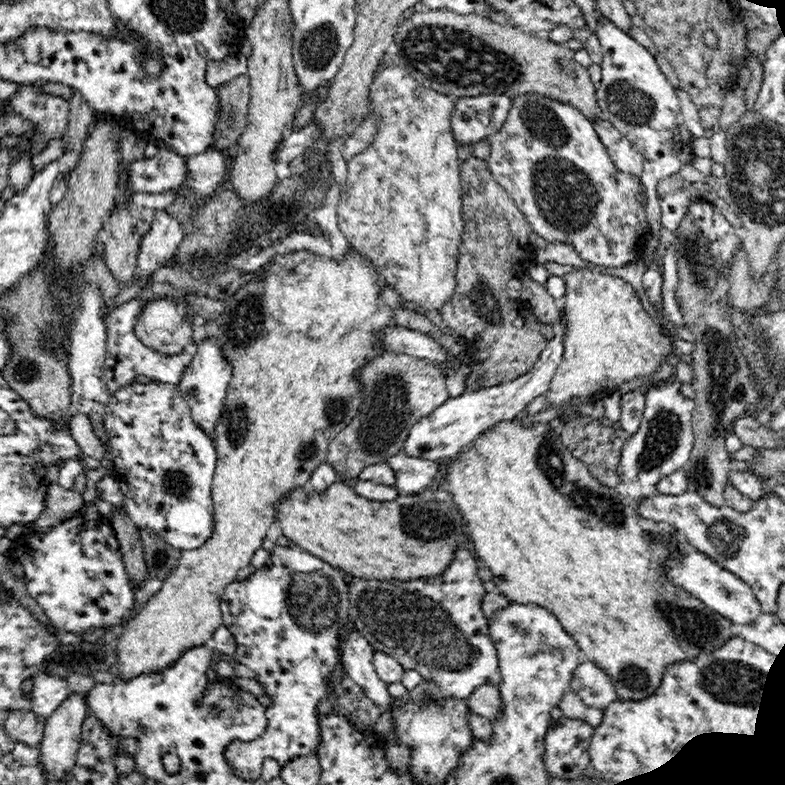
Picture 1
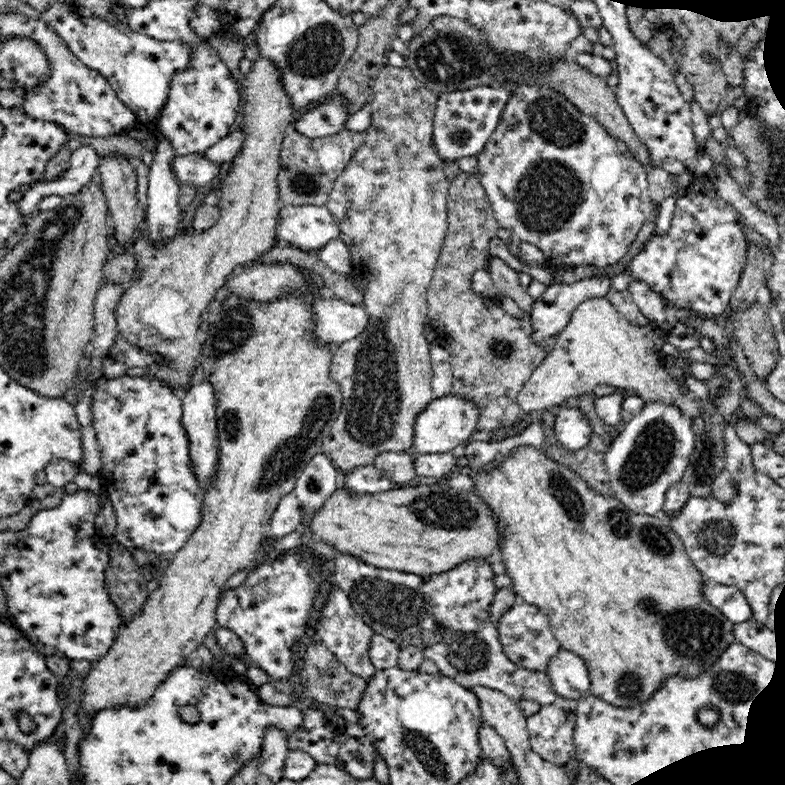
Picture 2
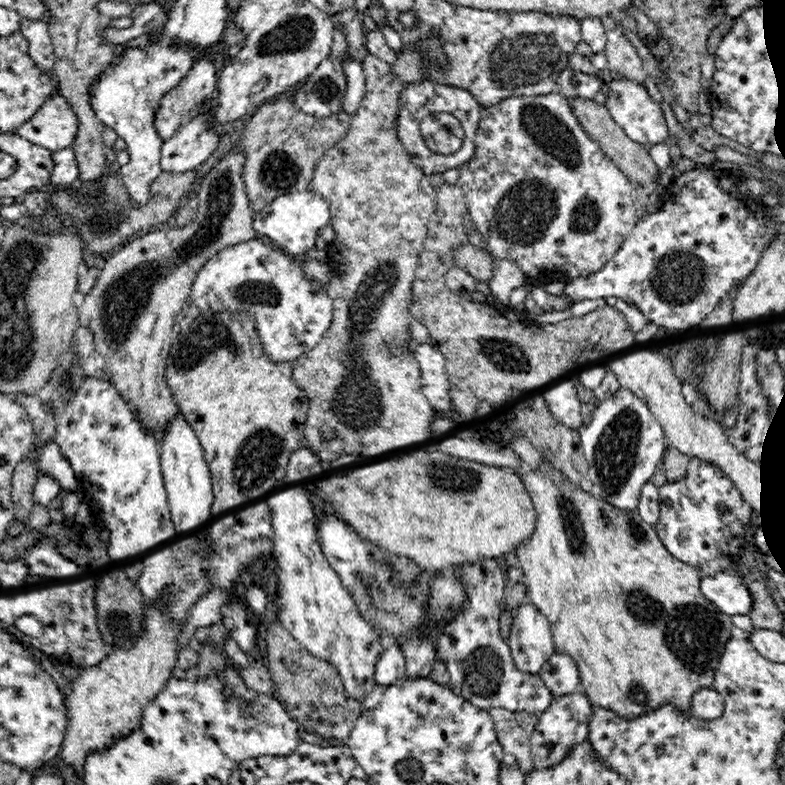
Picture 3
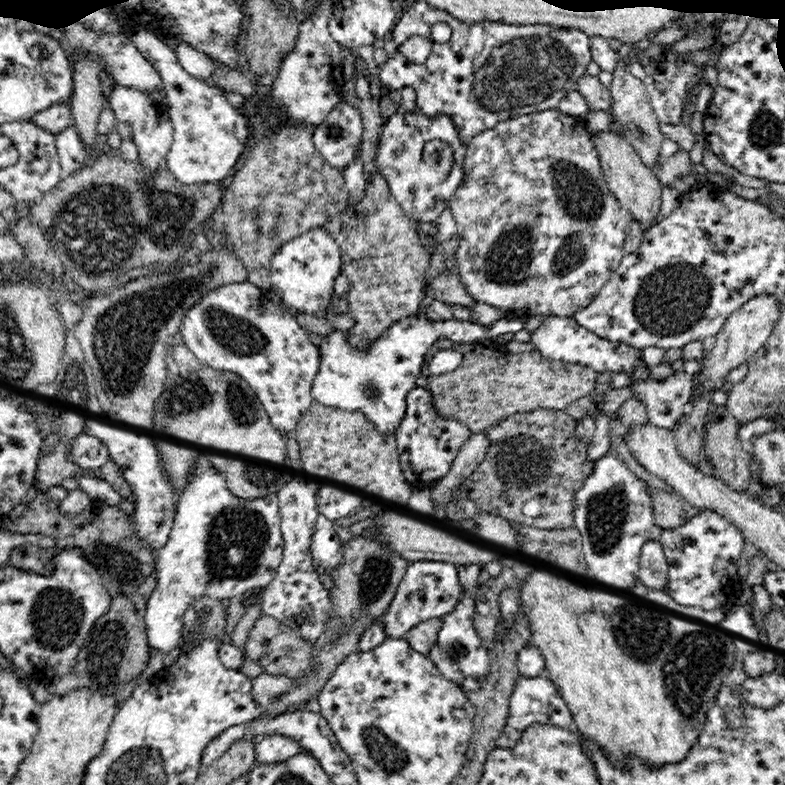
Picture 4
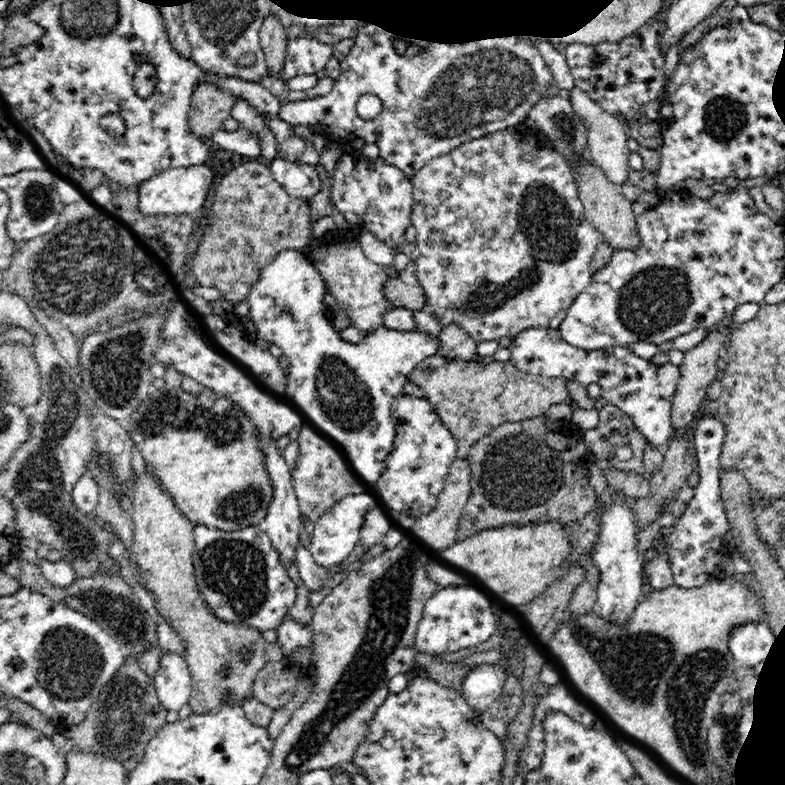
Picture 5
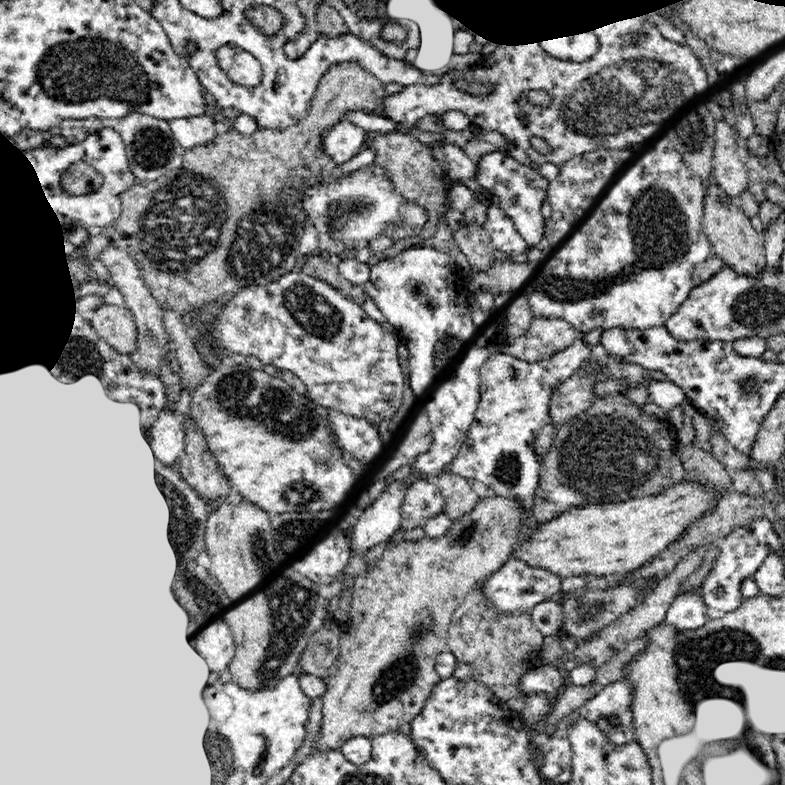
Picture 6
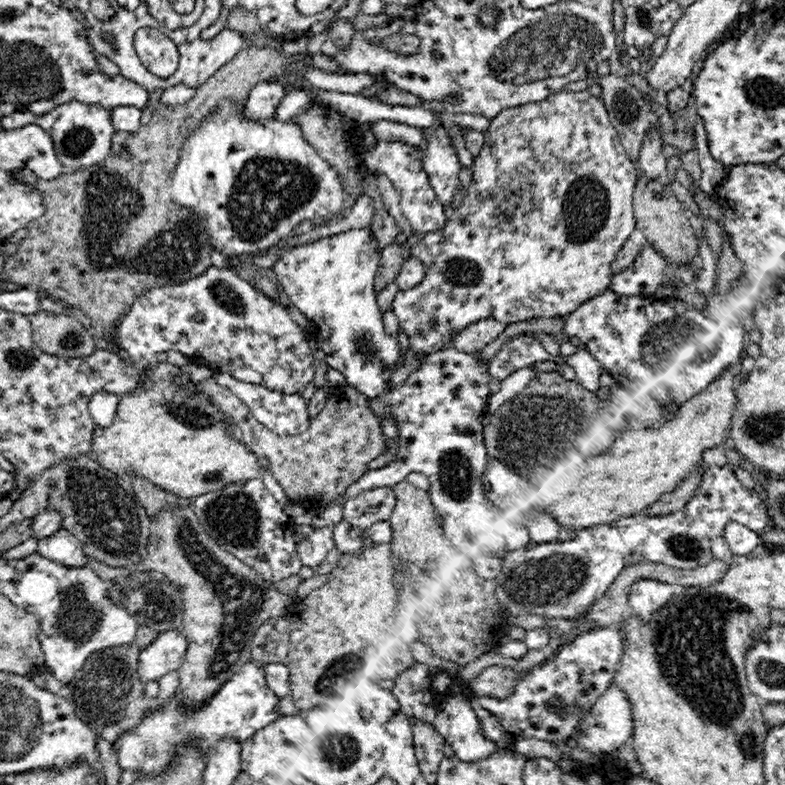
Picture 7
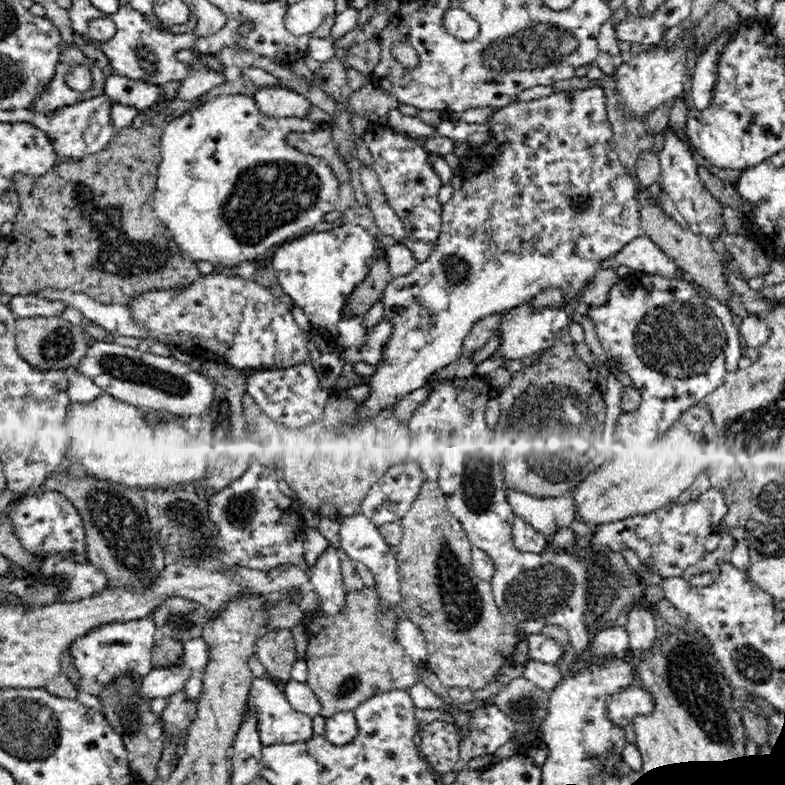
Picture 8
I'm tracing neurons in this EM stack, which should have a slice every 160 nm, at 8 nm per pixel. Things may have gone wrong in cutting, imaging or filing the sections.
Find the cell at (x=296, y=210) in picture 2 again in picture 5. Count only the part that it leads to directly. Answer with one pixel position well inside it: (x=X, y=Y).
(x=343, y=390)

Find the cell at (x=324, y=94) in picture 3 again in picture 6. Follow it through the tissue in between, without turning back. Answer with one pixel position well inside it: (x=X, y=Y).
(x=452, y=158)

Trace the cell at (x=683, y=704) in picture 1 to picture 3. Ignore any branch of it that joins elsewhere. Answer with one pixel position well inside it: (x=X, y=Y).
(x=716, y=769)

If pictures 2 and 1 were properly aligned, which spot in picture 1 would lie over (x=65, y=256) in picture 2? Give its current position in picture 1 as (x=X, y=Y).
(x=58, y=264)

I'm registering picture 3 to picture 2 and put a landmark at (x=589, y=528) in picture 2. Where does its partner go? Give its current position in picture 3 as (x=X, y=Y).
(x=575, y=515)

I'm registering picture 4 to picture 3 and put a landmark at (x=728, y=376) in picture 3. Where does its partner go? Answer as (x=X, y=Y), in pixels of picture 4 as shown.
(x=734, y=435)

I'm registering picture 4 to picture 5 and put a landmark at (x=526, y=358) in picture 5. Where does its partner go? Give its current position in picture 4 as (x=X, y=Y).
(x=544, y=350)

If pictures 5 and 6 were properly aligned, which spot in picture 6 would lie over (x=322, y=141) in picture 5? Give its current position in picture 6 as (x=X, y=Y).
(x=467, y=120)

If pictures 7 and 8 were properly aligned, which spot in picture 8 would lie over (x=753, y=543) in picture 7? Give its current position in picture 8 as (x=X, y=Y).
(x=745, y=542)

